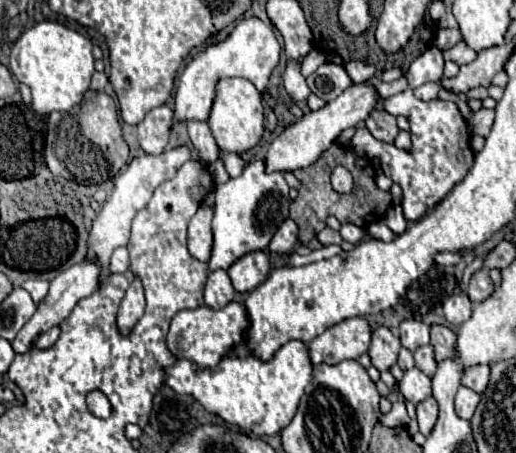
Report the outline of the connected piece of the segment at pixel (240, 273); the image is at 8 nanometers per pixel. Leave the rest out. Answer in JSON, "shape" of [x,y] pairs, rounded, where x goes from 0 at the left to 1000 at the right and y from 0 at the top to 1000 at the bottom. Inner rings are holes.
{"shape":[[[486,556],[459,574],[440,600],[459,645],[486,645],[506,623],[514,623],[521,605],[521,570],[514,556]]]}

